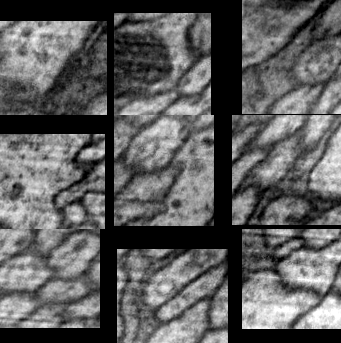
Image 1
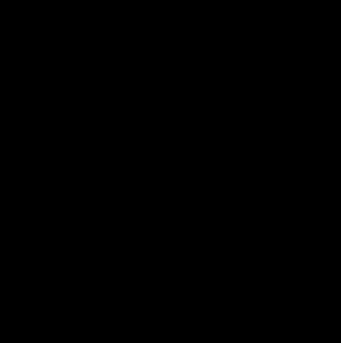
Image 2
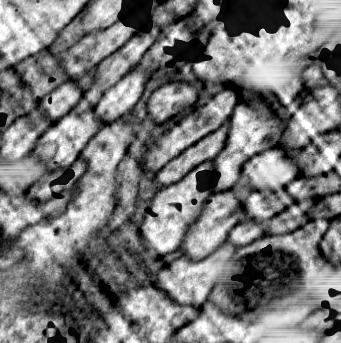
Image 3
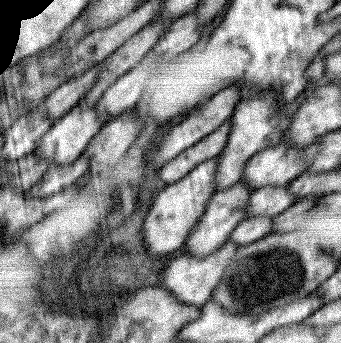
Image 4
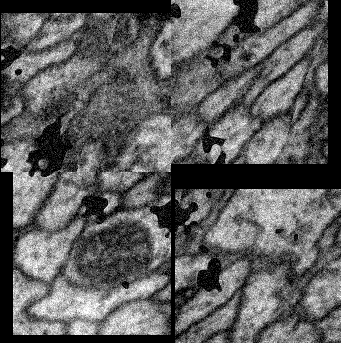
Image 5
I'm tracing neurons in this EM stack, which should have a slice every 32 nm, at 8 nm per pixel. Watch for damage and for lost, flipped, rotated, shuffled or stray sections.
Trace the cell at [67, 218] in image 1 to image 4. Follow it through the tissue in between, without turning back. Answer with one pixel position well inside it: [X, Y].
[315, 71]

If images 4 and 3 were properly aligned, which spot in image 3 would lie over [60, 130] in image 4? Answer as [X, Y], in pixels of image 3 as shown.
[60, 130]

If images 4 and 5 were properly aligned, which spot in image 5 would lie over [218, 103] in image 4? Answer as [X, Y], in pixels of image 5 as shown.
[227, 277]

